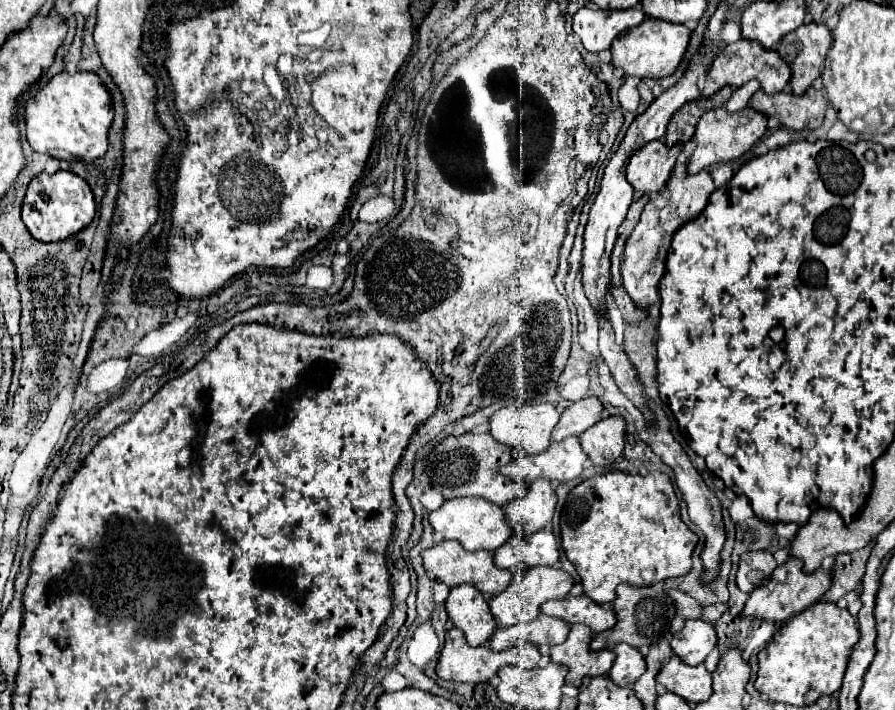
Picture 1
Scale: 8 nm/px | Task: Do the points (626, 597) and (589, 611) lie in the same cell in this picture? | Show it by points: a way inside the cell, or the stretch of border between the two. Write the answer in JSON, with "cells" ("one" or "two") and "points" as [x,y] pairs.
{"cells":"two","points":[[594,633],[604,632],[605,630],[608,630],[609,628],[615,626],[615,624],[617,623],[617,617],[615,611],[613,610]]}

